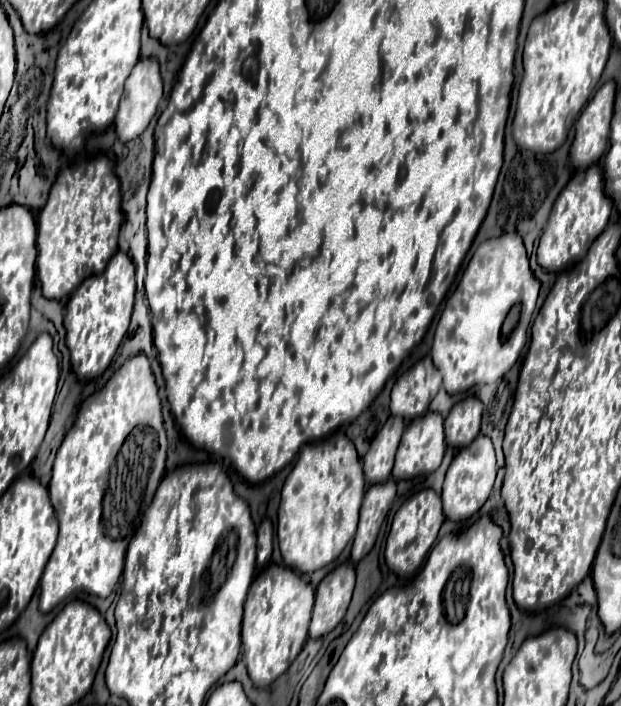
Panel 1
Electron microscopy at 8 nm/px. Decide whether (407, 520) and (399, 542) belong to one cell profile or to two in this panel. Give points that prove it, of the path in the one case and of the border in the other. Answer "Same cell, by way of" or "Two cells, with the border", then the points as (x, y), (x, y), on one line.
Same cell, by way of (404, 534)

